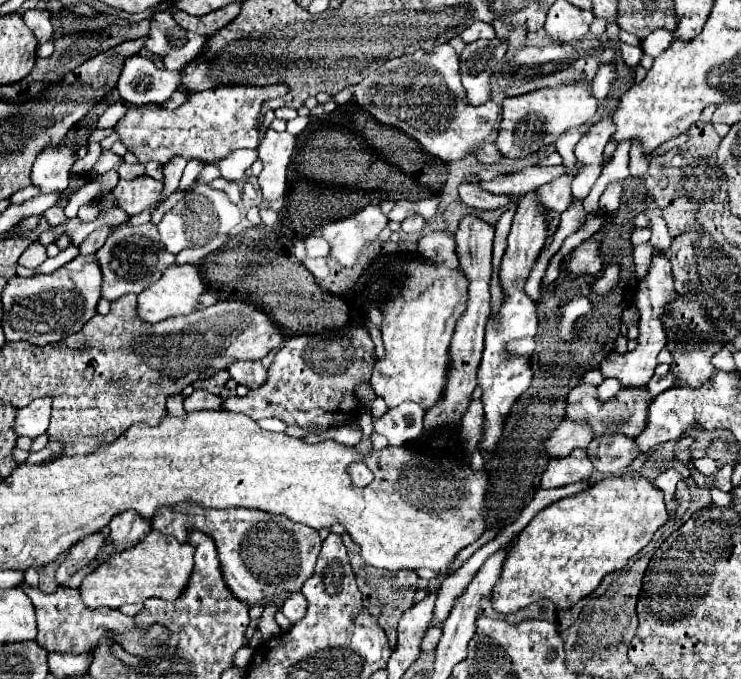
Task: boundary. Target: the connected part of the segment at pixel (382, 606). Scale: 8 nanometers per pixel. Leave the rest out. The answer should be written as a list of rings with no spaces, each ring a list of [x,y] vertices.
[[[343,534],[343,544],[347,548],[347,554],[349,554],[349,560],[351,560],[351,566],[353,566],[353,572],[357,576],[357,586],[363,594],[363,600],[365,600],[365,606],[377,616],[379,624],[383,626],[383,630],[387,632],[387,638],[389,638],[389,644],[391,648],[395,648],[395,642],[397,642],[397,622],[399,618],[403,616],[405,610],[409,610],[413,606],[413,596],[417,592],[417,582],[419,582],[419,576],[413,572],[413,570],[397,570],[397,572],[387,572],[387,570],[375,570],[373,566],[367,566],[361,558],[361,550],[359,546],[355,546],[355,542],[351,542],[351,536],[349,534]]]

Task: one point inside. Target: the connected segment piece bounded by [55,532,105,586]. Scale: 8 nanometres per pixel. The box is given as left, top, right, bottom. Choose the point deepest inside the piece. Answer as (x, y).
(85, 550)

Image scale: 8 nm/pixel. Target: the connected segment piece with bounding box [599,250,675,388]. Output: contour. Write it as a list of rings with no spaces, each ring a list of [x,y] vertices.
[[[653,250],[651,256],[651,264],[649,270],[645,274],[645,278],[639,280],[637,292],[635,292],[635,306],[639,310],[641,322],[639,322],[639,346],[633,352],[625,352],[619,354],[612,352],[599,366],[601,374],[605,378],[615,378],[619,380],[621,388],[643,388],[649,378],[653,376],[653,370],[657,366],[657,354],[663,350],[665,346],[665,334],[663,334],[663,326],[661,326],[661,318],[663,318],[663,310],[667,308],[667,304],[675,298],[675,286],[673,286],[673,274],[671,274],[671,264],[667,260],[665,254],[661,254],[659,250]]]

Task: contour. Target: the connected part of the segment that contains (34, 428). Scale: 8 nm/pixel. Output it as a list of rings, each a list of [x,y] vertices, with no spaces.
[[[47,398],[33,400],[29,406],[19,408],[13,422],[13,430],[18,436],[34,439],[47,432],[49,418],[51,418],[51,400]]]

